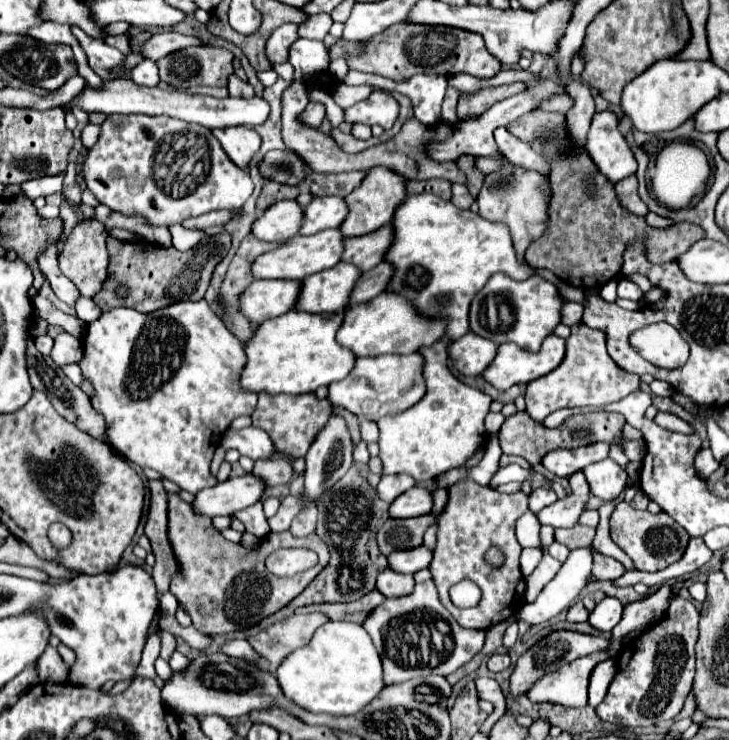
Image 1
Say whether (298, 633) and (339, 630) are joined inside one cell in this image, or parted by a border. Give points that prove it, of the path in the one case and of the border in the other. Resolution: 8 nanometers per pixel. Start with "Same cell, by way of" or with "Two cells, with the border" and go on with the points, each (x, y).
Two cells, with the border (275, 674), (282, 661), (296, 649), (308, 645), (314, 633), (329, 620)

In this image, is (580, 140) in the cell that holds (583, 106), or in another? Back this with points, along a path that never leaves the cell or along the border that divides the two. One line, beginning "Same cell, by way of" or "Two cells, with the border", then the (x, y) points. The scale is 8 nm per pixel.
Same cell, by way of (578, 123)

